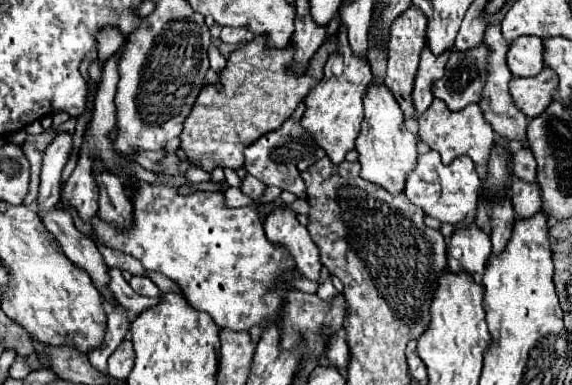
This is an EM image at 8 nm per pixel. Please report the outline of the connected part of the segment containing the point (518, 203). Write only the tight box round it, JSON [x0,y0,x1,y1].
[511,177,541,219]

